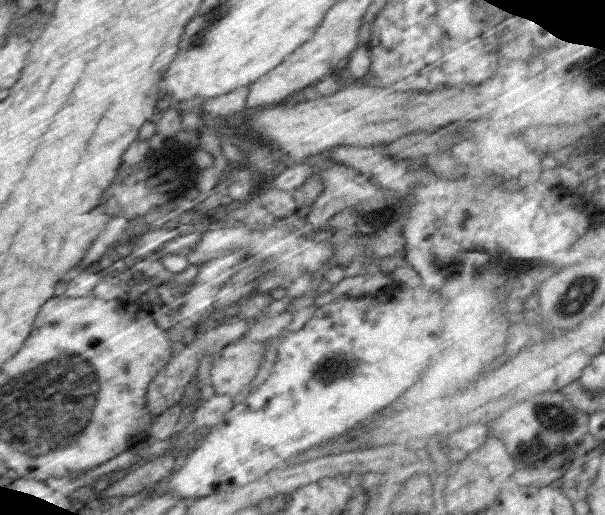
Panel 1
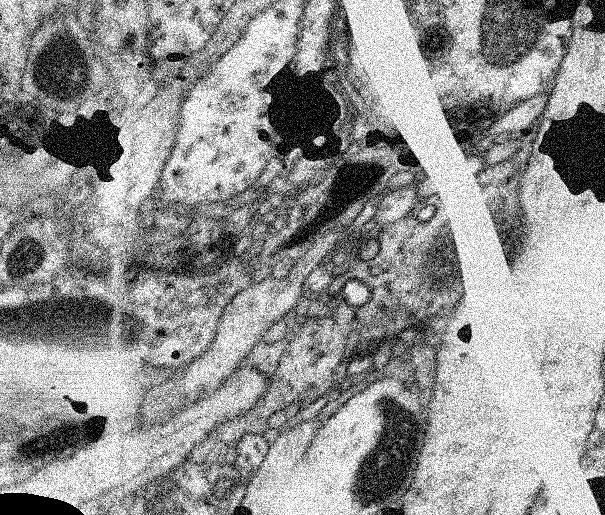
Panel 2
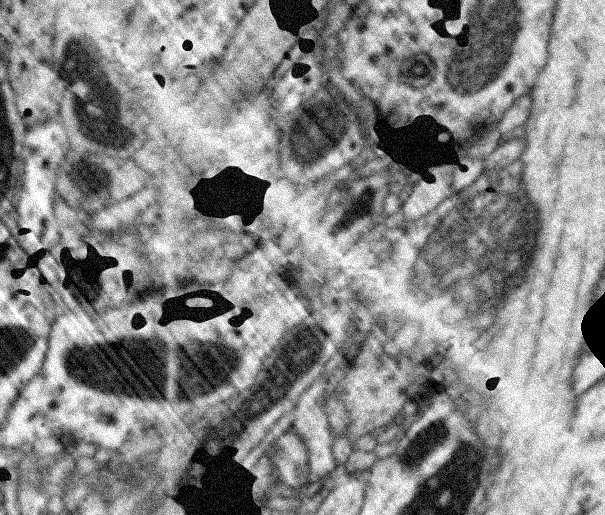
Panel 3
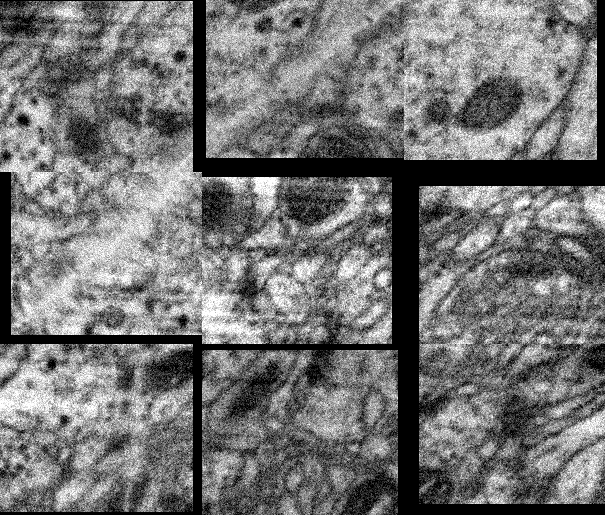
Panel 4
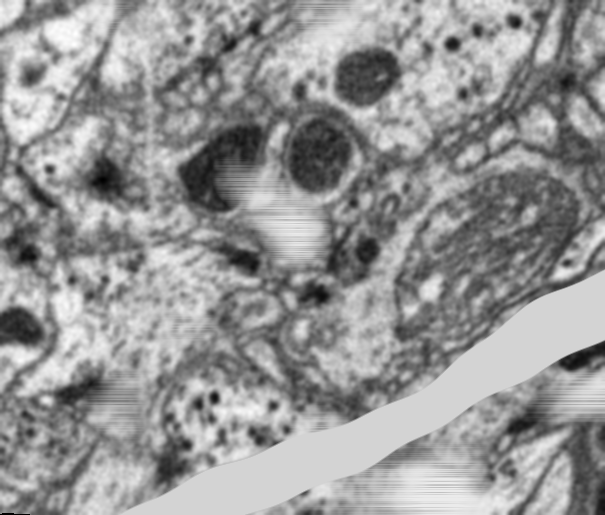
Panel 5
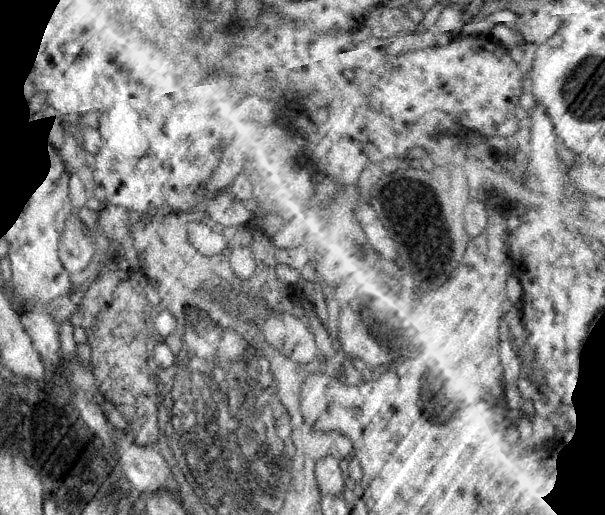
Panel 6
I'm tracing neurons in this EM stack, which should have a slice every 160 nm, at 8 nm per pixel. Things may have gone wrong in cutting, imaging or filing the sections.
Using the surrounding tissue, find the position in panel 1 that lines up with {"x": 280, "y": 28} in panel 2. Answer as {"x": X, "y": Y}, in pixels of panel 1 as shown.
{"x": 243, "y": 451}

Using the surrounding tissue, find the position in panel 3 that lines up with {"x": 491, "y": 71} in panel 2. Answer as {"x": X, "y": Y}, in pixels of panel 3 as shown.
{"x": 465, "y": 93}

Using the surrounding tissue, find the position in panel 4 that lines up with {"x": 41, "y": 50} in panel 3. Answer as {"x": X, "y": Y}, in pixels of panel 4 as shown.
{"x": 35, "y": 73}

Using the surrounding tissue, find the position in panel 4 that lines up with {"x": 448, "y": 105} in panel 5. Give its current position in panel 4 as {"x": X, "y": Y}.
{"x": 456, "y": 153}

